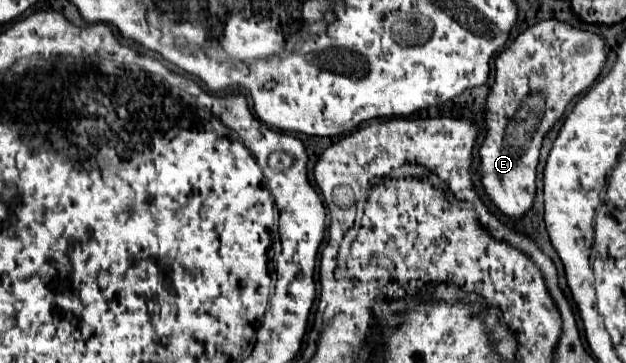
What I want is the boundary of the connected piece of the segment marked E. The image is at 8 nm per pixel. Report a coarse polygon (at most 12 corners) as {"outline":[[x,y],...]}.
{"outline":[[547,19],[497,61],[481,183],[535,197],[545,133],[607,63],[603,35]]}

